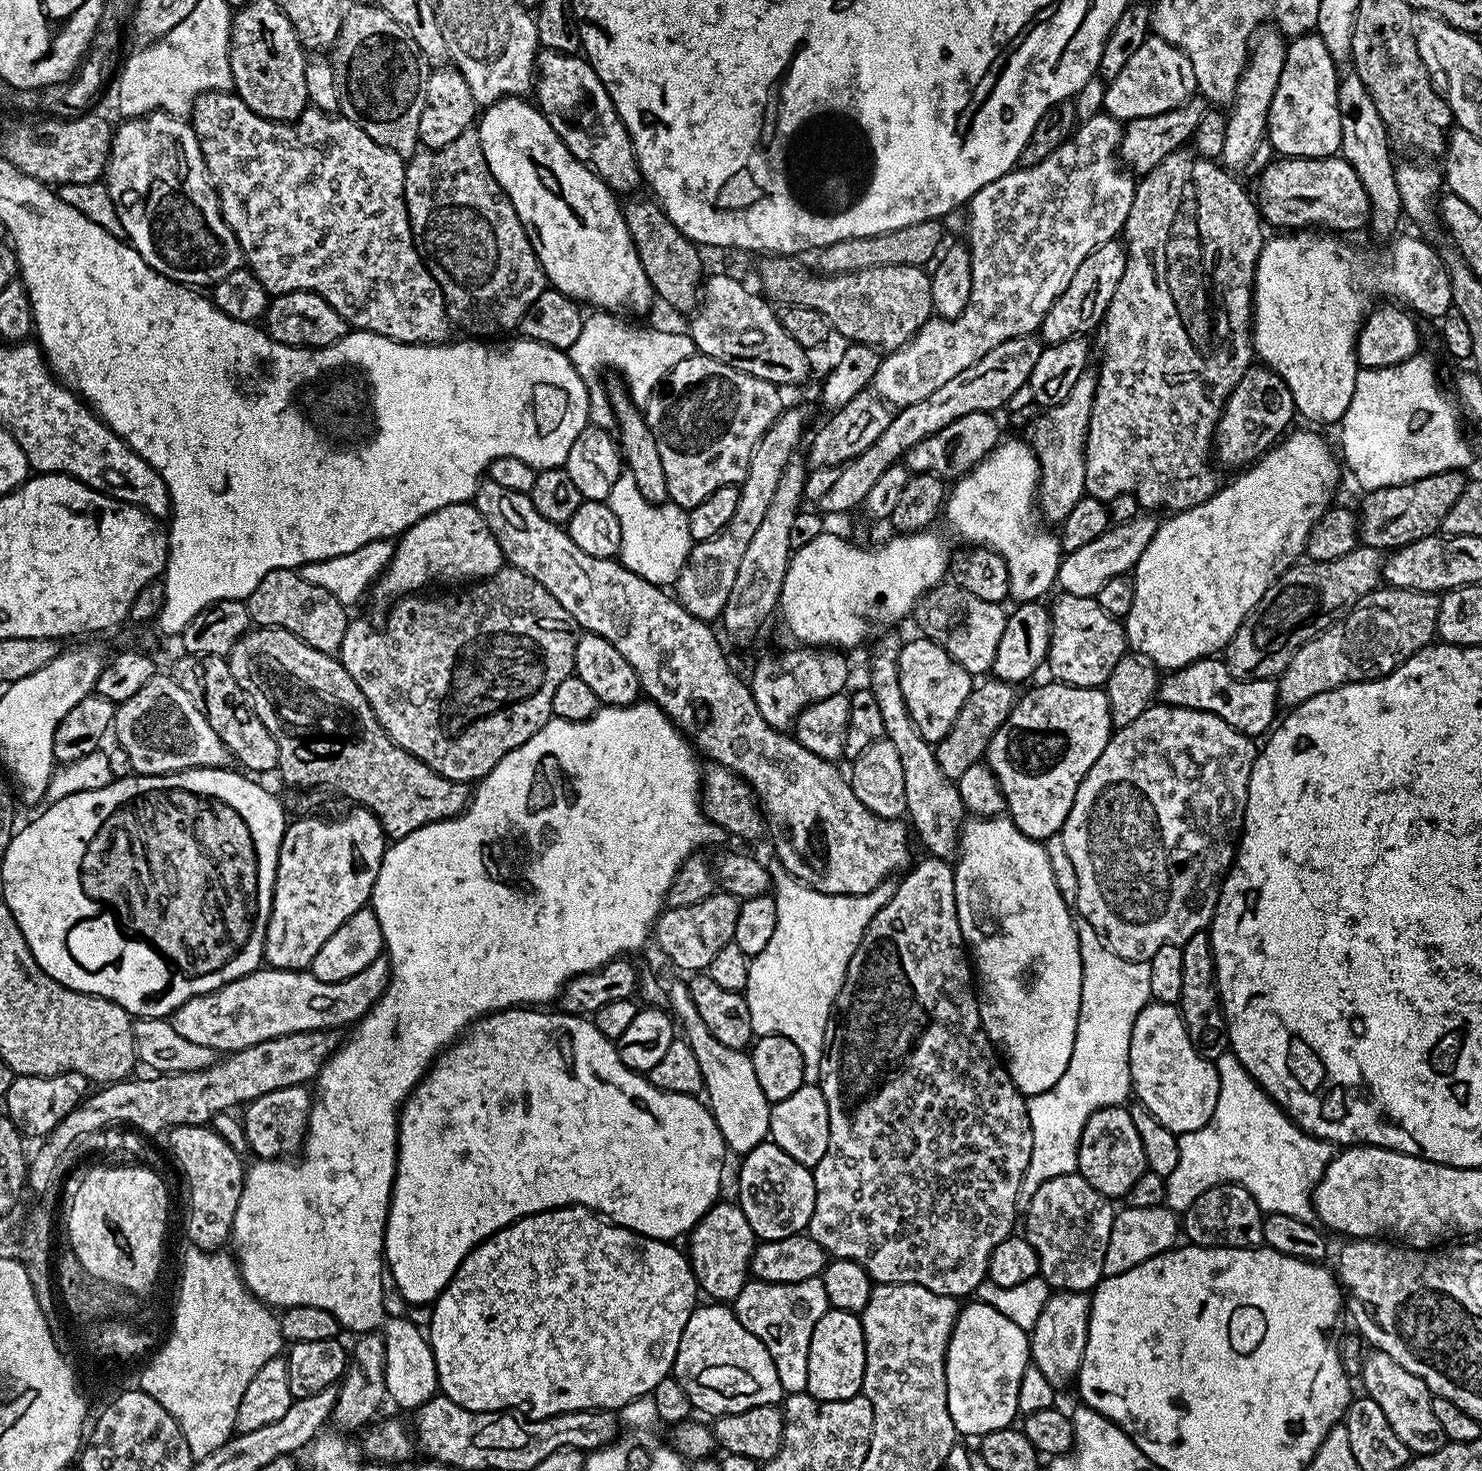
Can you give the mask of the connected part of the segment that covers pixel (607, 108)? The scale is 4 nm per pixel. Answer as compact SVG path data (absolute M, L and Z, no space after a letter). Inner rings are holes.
M541 51L536 57L536 75L534 77L534 97L540 113L550 122L550 126L558 134L560 141L584 165L591 168L613 193L632 192L642 184L640 163L636 160L636 151L632 149L632 140L628 136L626 126L606 90L606 86L598 78L598 74L587 59L580 54L567 52Z

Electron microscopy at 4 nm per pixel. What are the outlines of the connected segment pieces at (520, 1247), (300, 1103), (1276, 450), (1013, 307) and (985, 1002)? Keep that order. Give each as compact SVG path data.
M574 1206L569 1212L552 1212L552 1216L536 1216L524 1220L524 1224L509 1224L500 1228L493 1236L483 1240L481 1244L477 1244L475 1248L469 1252L468 1257L458 1266L458 1270L453 1274L452 1281L445 1286L436 1297L431 1305L432 1325L427 1326L426 1335L432 1345L434 1362L437 1364L437 1382L439 1391L443 1395L450 1397L454 1402L458 1402L458 1406L462 1406L466 1410L474 1410L475 1412L503 1412L505 1410L527 1410L533 1417L553 1416L554 1414L562 1414L563 1412L573 1412L574 1410L586 1410L587 1408L595 1408L597 1410L623 1410L631 1400L637 1400L639 1396L646 1396L652 1393L654 1386L658 1386L658 1382L662 1382L662 1378L666 1378L672 1371L678 1354L678 1342L682 1338L682 1330L686 1330L686 1322L690 1318L692 1309L697 1307L698 1289L696 1286L696 1275L692 1272L692 1265L685 1253L676 1249L675 1243L667 1240L655 1240L649 1236L643 1236L640 1232L632 1232L629 1228L621 1228L620 1225L611 1222L605 1222L598 1218L595 1211L579 1206Z
M305 1085L286 1086L262 1098L251 1100L243 1109L242 1123L246 1142L253 1157L262 1160L288 1158L299 1153L304 1147L304 1138L308 1134L308 1116L312 1113L314 1096Z
M1289 431L1279 443L1269 448L1251 467L1241 471L1239 473L1241 476L1233 484L1228 484L1225 488L1223 485L1209 500L1202 502L1198 506L1188 508L1184 512L1169 515L1169 520L1166 522L1164 520L1159 525L1153 540L1146 547L1145 553L1138 558L1138 562L1134 567L1134 579L1136 581L1134 606L1130 606L1130 614L1123 617L1122 620L1127 647L1133 653L1145 656L1146 659L1151 660L1157 669L1160 670L1185 668L1196 660L1202 660L1219 653L1216 652L1219 648L1220 651L1227 649L1228 643L1232 641L1232 636L1238 630L1238 626L1242 626L1242 622L1252 613L1254 606L1258 606L1258 602L1262 602L1262 594L1266 594L1266 590L1270 590L1270 586L1274 583L1277 576L1283 574L1288 567L1295 565L1305 555L1310 530L1319 522L1322 514L1328 511L1333 503L1332 495L1335 494L1336 487L1340 484L1340 468L1342 472L1342 464L1334 448L1333 452L1331 446L1316 432Z
M1101 114L1090 118L1083 121L1069 136L1066 143L1060 144L1058 150L1054 150L1054 154L1050 154L1050 158L1042 158L1042 162L1038 162L1029 168L1017 166L1002 178L982 186L982 190L978 190L978 194L972 196L972 199L966 205L966 243L968 251L972 254L970 302L966 306L966 310L962 310L962 314L957 320L941 320L939 318L927 320L918 329L909 344L904 345L902 348L897 348L895 352L887 353L881 359L876 371L876 377L871 382L875 395L879 396L885 404L895 406L897 409L910 406L914 402L922 402L922 398L927 398L928 395L934 394L934 390L938 390L938 386L943 386L946 382L950 382L950 378L954 378L954 374L962 374L962 370L966 370L966 366L974 366L974 362L978 362L978 358L990 354L990 350L994 350L994 346L1002 346L1002 342L1006 342L1010 338L1033 335L1039 329L1040 323L1046 318L1046 314L1050 310L1052 303L1056 301L1057 296L1063 294L1066 286L1070 286L1070 278L1074 278L1074 273L1077 272L1078 266L1082 266L1086 254L1093 252L1099 244L1105 244L1108 240L1116 240L1124 231L1124 223L1130 214L1130 206L1136 197L1137 181L1125 171L1121 161L1118 159L1121 135L1121 121L1115 120L1113 116Z
M1004 816L963 821L954 871L958 922L974 965L974 984L978 989L984 1033L996 1045L1014 1086L1026 1098L1037 1096L1050 1090L1054 1082L1066 1074L1078 1030L1082 958L1069 901L1068 904L1064 901L1065 893L1054 882L1054 870L1043 843L1022 834L1016 823Z

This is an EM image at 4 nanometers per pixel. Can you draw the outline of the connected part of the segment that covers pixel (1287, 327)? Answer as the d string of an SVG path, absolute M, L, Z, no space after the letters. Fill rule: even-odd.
M1300 230L1295 234L1276 234L1276 236L1267 241L1264 249L1260 252L1260 257L1256 263L1256 282L1254 285L1254 304L1257 309L1260 308L1284 308L1281 312L1264 312L1255 317L1254 327L1252 330L1252 347L1255 355L1260 356L1267 367L1273 368L1279 376L1284 379L1286 386L1290 386L1290 394L1296 403L1296 411L1302 417L1308 420L1317 420L1320 424L1332 424L1344 419L1346 406L1350 406L1350 398L1354 398L1354 382L1358 365L1356 363L1356 336L1360 332L1361 323L1366 315L1365 309L1368 304L1368 288L1360 284L1360 276L1356 271L1359 270L1360 264L1356 261L1356 252L1352 248L1347 248L1343 244L1343 239L1337 238L1332 234L1323 234L1324 236L1315 236L1317 233L1312 230Z

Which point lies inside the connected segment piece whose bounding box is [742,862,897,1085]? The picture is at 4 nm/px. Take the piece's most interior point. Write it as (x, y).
(792, 985)

